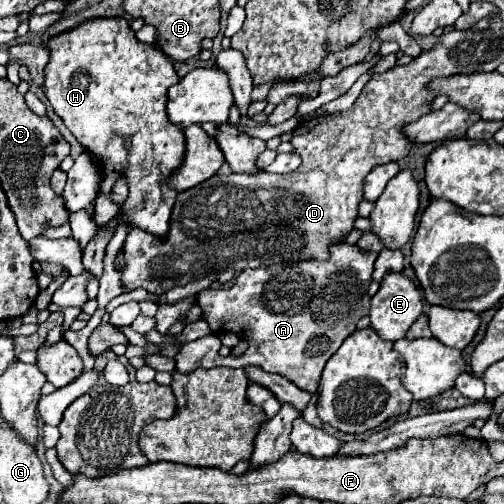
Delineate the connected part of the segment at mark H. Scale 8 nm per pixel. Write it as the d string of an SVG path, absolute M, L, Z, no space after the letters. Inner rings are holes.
M92 18L76 28L62 32L48 40L50 62L44 68L46 96L52 102L54 112L62 118L68 130L78 142L92 152L104 166L104 182L94 202L94 222L106 224L112 218L126 218L132 226L138 226L150 234L166 236L170 212L176 200L176 190L166 184L166 178L180 166L184 156L184 134L180 126L172 124L166 114L166 92L180 78L172 66L172 60L156 46L144 44L136 38L134 30L124 18ZM138 134L138 148L132 148L132 138ZM124 174L128 178L128 200L124 206L116 206L108 198L112 182Z

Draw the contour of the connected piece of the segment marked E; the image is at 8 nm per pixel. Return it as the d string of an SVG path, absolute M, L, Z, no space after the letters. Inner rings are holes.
M390 272L384 276L380 282L380 290L372 298L370 306L370 326L380 334L384 340L400 340L406 336L408 328L416 322L416 318L424 310L424 300L422 300L422 290L406 276L406 274L396 274Z

